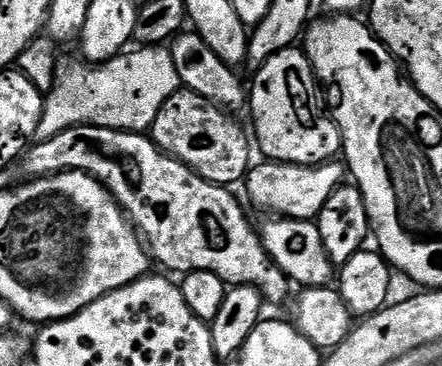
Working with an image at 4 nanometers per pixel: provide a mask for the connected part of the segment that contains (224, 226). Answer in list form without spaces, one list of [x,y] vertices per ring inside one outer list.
[[[77,125],[34,143],[22,157],[24,175],[31,178],[61,171],[86,172],[100,181],[116,198],[117,204],[147,245],[150,257],[169,270],[184,274],[207,270],[226,285],[251,284],[261,290],[266,303],[281,304],[291,289],[291,281],[267,254],[260,233],[249,224],[238,200],[228,187],[207,182],[173,156],[166,155],[144,133],[115,131],[113,128]]]

